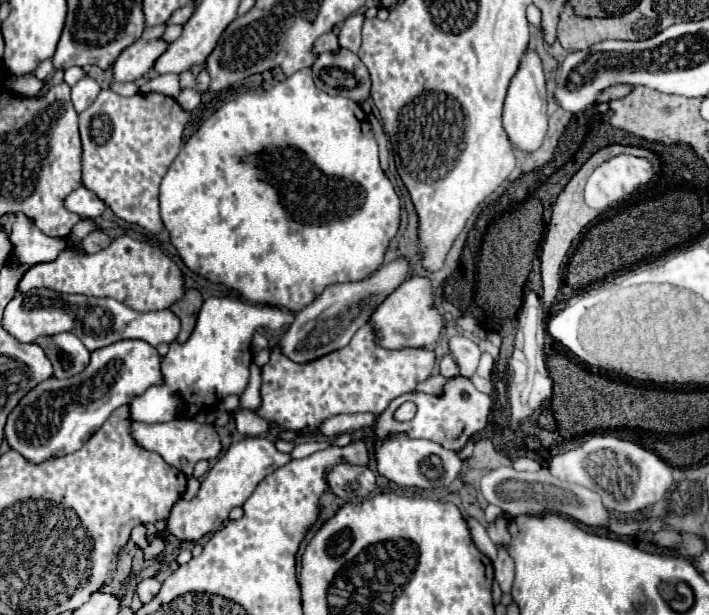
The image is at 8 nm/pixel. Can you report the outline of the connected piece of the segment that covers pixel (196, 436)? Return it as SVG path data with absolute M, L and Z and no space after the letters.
M176 418L176 420L164 422L164 424L142 424L142 422L136 422L132 426L132 436L136 438L136 442L140 446L158 452L170 466L178 468L188 478L192 476L196 462L214 460L222 452L220 436L218 436L214 424L200 424L200 422L188 420L188 418Z

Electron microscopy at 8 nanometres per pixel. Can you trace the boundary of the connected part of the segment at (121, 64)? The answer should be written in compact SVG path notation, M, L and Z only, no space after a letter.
M166 24L148 26L140 36L140 40L136 40L118 56L118 60L114 62L112 78L116 82L140 80L154 66L154 62L166 52L166 46L170 46L170 42L162 38L164 30L166 30Z

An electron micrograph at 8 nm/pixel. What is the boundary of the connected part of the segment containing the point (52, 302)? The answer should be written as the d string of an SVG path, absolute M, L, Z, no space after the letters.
M36 288L26 294L18 292L16 298L10 300L10 304L6 306L2 324L20 342L34 342L34 338L40 338L40 336L54 336L54 334L70 332L70 334L76 334L90 352L102 346L110 346L114 342L126 340L126 338L140 338L152 346L158 346L160 342L170 344L176 340L180 332L180 320L172 310L142 314L114 298L58 294L46 288Z

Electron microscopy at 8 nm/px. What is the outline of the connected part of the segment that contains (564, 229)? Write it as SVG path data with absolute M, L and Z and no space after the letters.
M610 144L610 146L604 146L600 148L596 154L592 154L586 164L570 178L570 182L566 184L566 188L558 194L558 200L554 204L554 210L552 210L552 220L550 220L550 226L548 226L548 232L546 232L546 238L542 242L542 254L540 254L540 260L542 260L542 284L544 284L544 294L542 294L542 302L544 304L552 304L552 300L556 298L558 290L560 290L560 282L562 282L562 276L560 276L560 268L564 266L567 259L568 251L571 247L572 240L580 234L580 230L590 224L596 216L598 216L598 210L592 210L590 206L586 206L584 202L584 184L586 184L586 178L592 174L592 170L604 162L606 158L610 156L616 156L616 154L632 154L632 156L644 156L648 158L652 164L660 164L660 156L652 150L646 150L646 148L638 148L638 146L620 146L620 144Z

